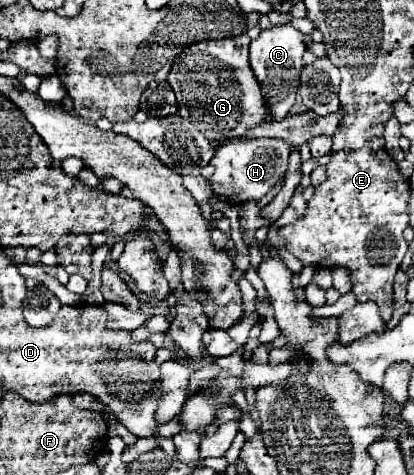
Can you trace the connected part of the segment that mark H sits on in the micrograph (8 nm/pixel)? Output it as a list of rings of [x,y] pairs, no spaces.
[[[239,138],[229,140],[211,158],[211,164],[215,166],[215,174],[209,178],[213,192],[217,196],[229,198],[229,202],[233,204],[243,204],[251,200],[259,202],[287,172],[289,154],[291,146],[277,138],[259,138],[255,142],[241,142]]]

